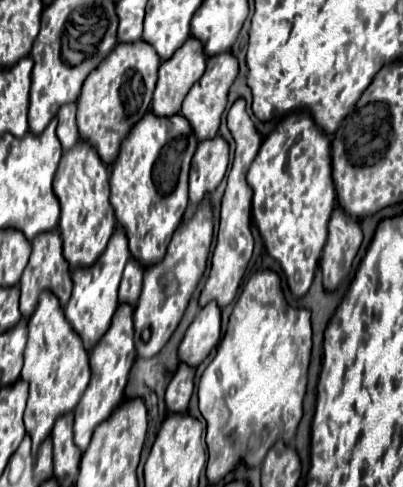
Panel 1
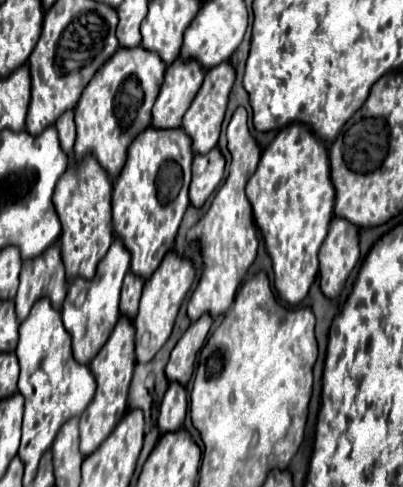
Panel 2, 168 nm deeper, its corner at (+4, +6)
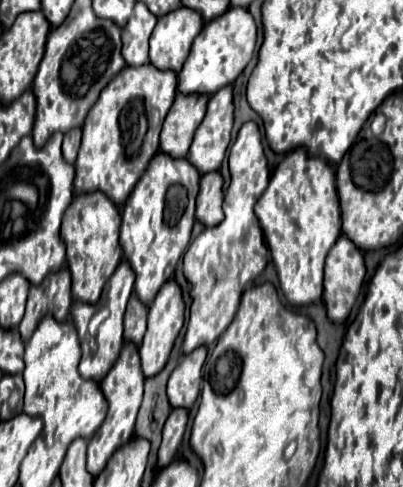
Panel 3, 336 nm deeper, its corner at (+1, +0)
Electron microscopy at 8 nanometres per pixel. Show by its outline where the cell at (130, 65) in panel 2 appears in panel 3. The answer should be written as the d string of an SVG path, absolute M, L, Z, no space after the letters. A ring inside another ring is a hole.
M151 64L143 66L125 66L99 94L97 102L89 110L85 124L83 124L83 140L79 148L79 156L75 162L75 194L85 194L85 192L95 192L101 190L107 194L115 204L123 204L127 196L131 194L135 182L141 178L143 170L147 168L151 156L159 148L159 132L163 118L167 110L173 104L177 92L177 74L171 70L157 70Z

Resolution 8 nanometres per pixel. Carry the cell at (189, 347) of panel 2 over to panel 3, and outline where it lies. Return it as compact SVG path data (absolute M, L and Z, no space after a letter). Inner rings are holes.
M199 346L191 354L185 354L179 366L171 372L167 382L167 396L171 406L191 408L201 390L201 368L207 356L207 348Z

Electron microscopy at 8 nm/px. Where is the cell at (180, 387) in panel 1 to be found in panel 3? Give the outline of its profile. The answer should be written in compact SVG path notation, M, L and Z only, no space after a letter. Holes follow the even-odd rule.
M173 408L173 412L169 414L165 426L163 426L163 442L159 448L159 468L167 466L173 458L175 452L183 440L185 428L187 428L187 410L185 408Z

